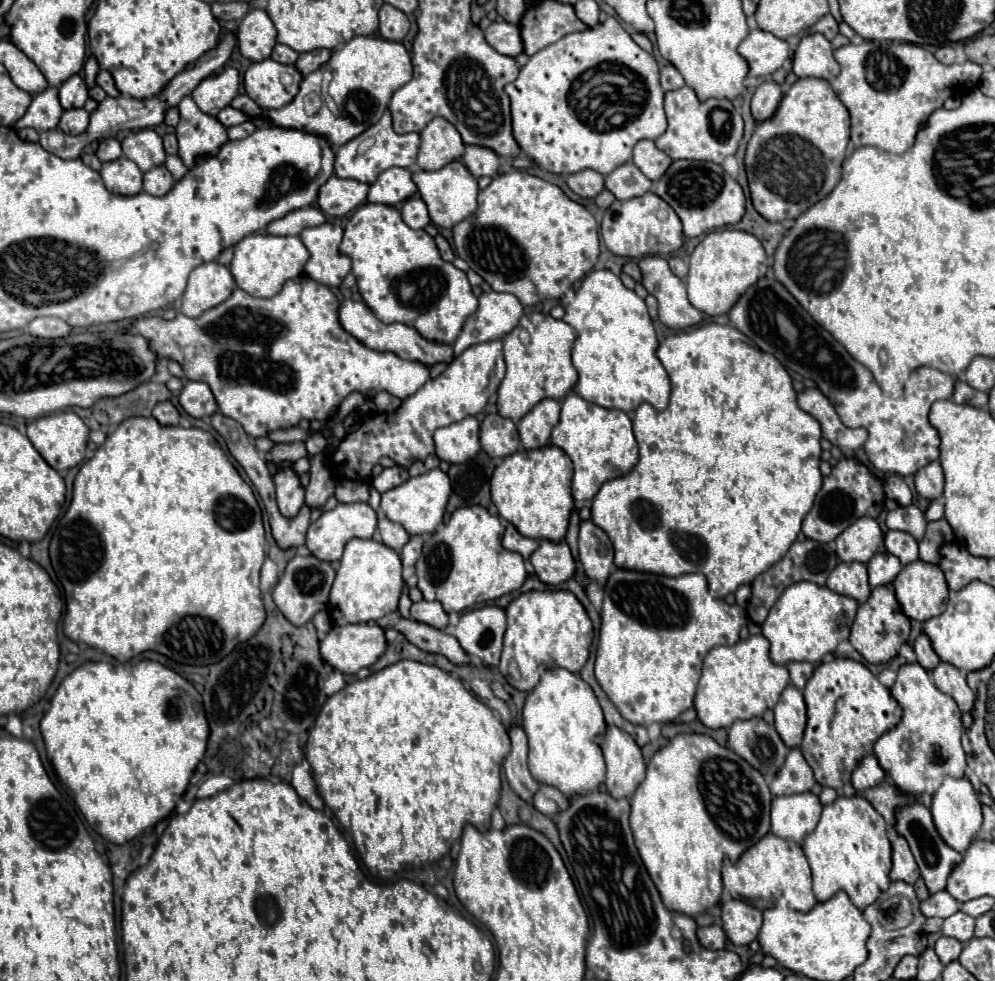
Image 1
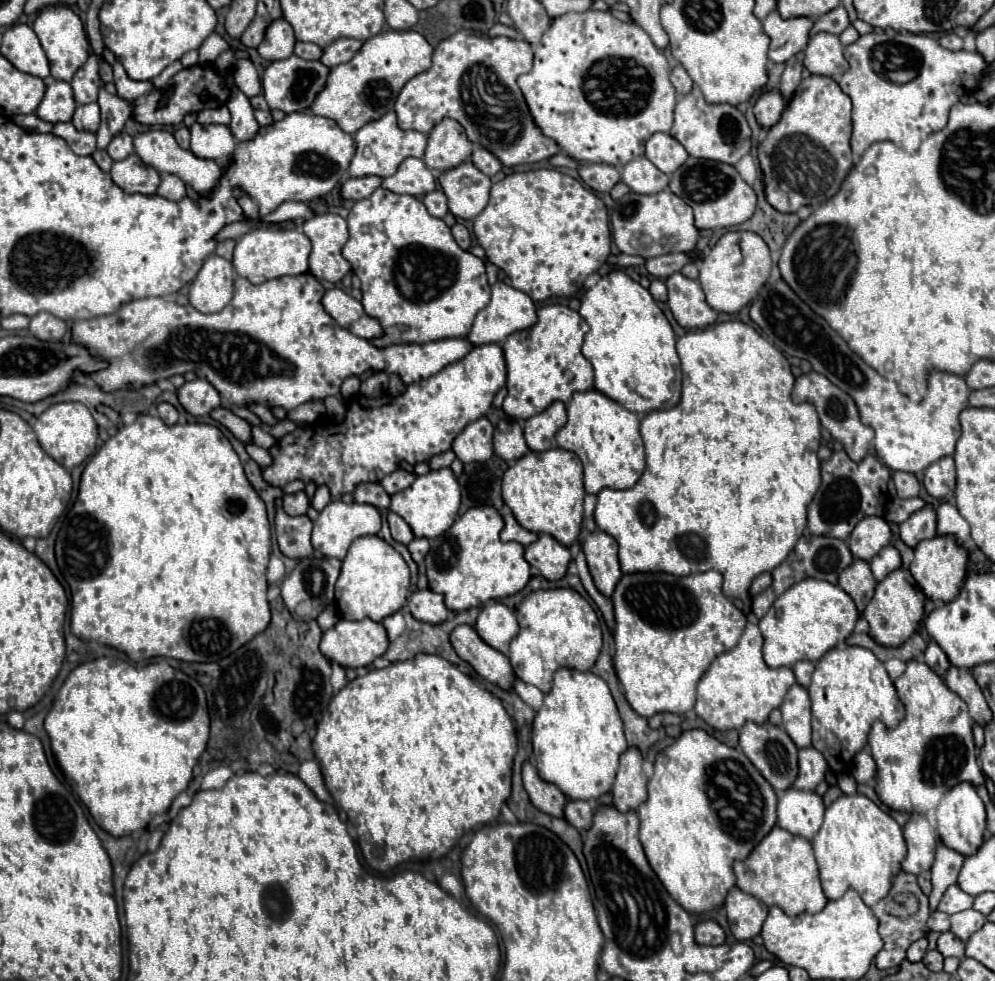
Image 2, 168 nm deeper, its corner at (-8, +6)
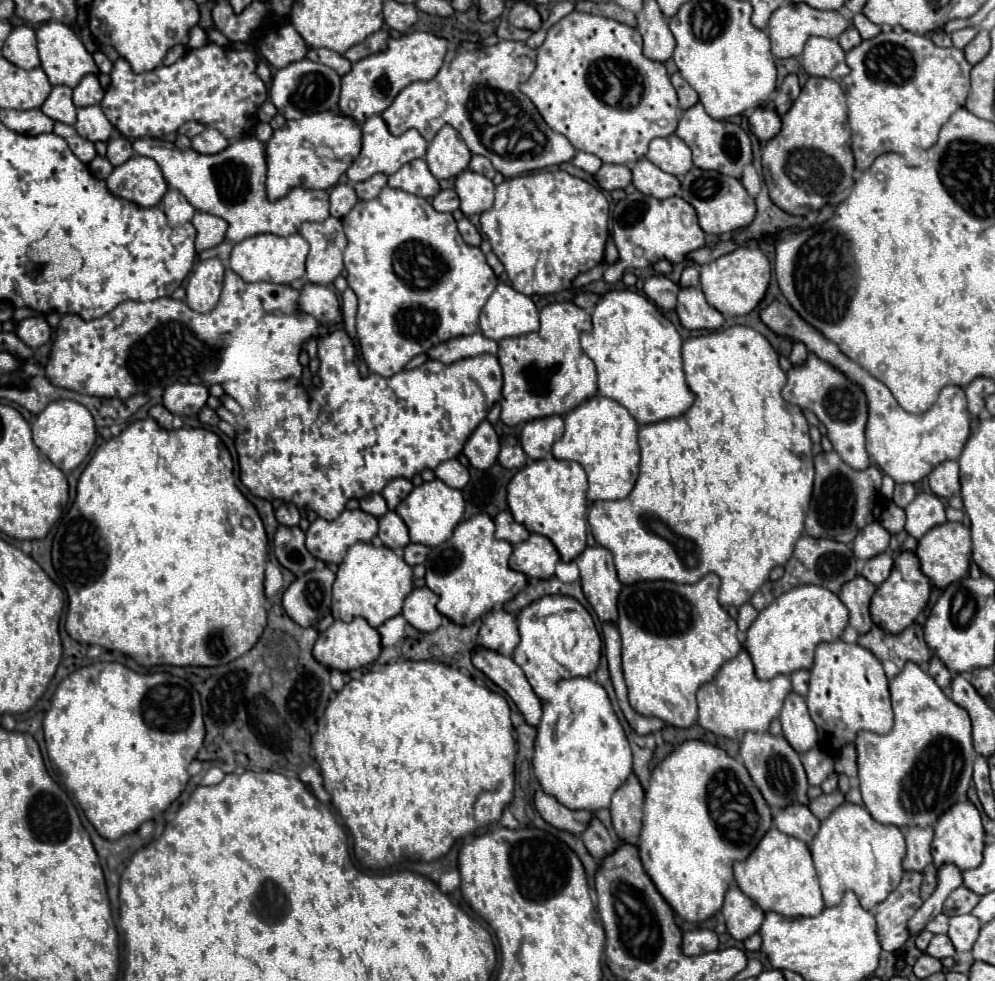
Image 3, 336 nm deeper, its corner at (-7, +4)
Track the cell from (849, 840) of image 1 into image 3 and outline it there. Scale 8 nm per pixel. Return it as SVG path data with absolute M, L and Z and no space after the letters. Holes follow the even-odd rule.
M845 802L845 804L837 806L831 812L831 816L821 822L821 828L819 828L815 840L811 842L809 848L811 848L811 854L813 854L815 868L817 868L817 876L819 876L825 906L839 904L841 896L847 890L853 890L857 894L861 906L865 910L873 910L901 882L901 876L903 876L901 860L905 858L905 838L903 838L903 834L897 826L877 824L877 820L873 820L867 812L867 808L863 808L863 806L857 806L857 804L851 804L851 802Z

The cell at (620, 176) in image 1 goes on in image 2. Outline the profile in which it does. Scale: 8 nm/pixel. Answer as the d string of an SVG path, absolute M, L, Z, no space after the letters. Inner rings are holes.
M640 156L622 168L622 182L636 194L656 194L668 188L670 176L660 172L646 156Z

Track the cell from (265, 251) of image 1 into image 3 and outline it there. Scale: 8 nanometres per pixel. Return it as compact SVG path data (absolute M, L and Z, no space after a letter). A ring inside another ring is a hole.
M257 234L237 242L231 252L231 270L239 274L245 282L273 282L291 284L305 274L305 260L309 254L309 244L301 234L281 237L275 234Z

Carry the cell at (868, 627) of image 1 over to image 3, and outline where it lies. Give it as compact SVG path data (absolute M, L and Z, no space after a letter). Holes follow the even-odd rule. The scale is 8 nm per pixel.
M903 552L895 560L895 570L899 574L891 574L881 586L877 586L873 598L871 598L871 620L873 624L881 624L885 632L901 632L901 628L907 628L915 622L915 618L925 610L931 594L929 578L925 578L919 570L919 560L913 552Z

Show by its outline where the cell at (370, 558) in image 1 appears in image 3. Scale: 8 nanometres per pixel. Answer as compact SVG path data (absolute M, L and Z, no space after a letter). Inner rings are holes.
M357 542L345 554L337 570L337 580L333 584L333 618L349 622L357 616L365 618L373 628L381 626L385 620L397 616L403 608L403 600L413 590L413 572L403 558L399 558L391 548L375 546L371 542Z

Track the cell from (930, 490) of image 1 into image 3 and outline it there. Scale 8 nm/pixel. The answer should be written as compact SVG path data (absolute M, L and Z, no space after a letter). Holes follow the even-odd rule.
M955 460L941 462L933 472L927 476L929 488L939 498L951 498L955 492L959 492L959 464Z

